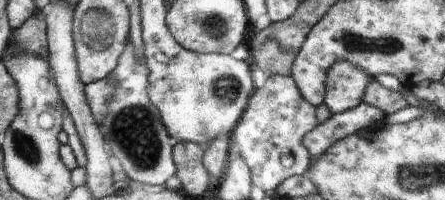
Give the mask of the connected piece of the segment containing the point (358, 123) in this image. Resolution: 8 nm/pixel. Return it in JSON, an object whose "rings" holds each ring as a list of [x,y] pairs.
{"rings":[[[361,102],[360,105],[357,105],[355,108],[345,111],[344,113],[332,114],[325,123],[319,124],[315,130],[312,130],[303,139],[302,143],[311,157],[311,163],[313,163],[313,159],[317,160],[319,157],[322,157],[335,143],[338,143],[351,135],[358,134],[361,130],[368,128],[375,129],[375,127],[379,127],[385,119],[386,116],[379,111],[379,109]]]}

